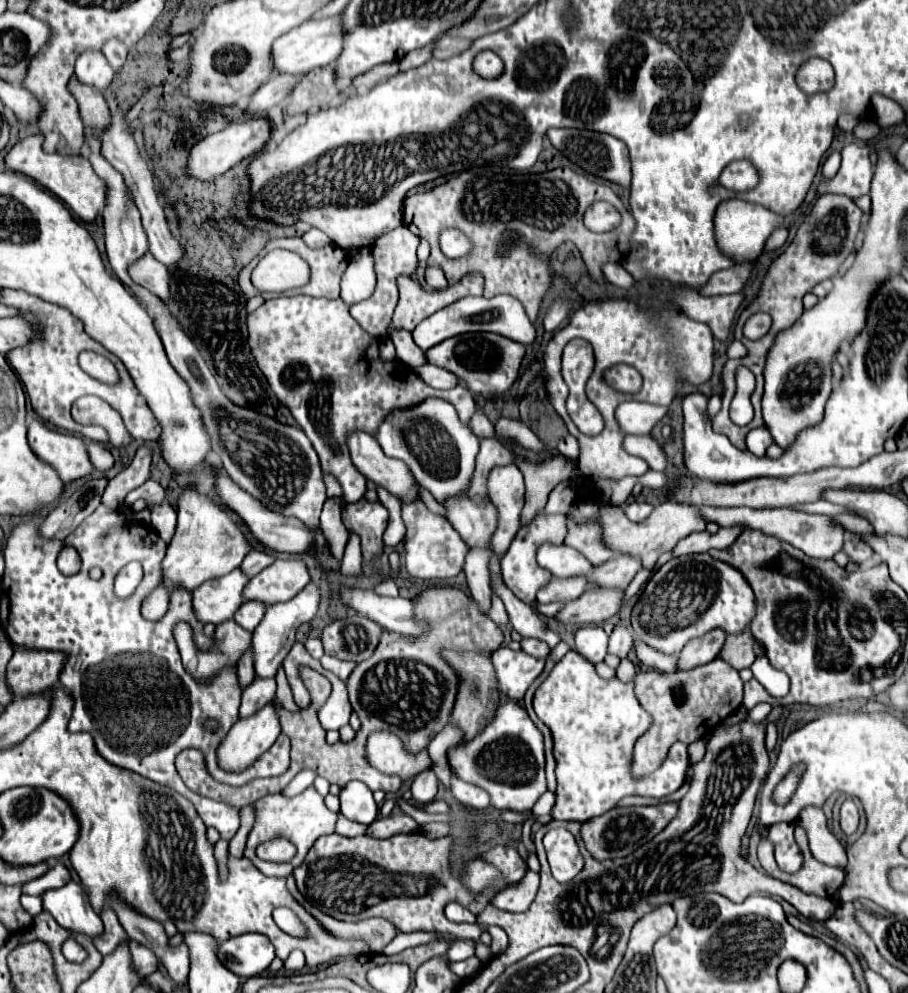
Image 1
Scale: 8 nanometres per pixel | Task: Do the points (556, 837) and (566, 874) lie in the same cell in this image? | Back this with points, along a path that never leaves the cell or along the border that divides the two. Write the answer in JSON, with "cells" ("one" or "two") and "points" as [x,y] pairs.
{"cells":"one","points":[[558,846],[560,860]]}

